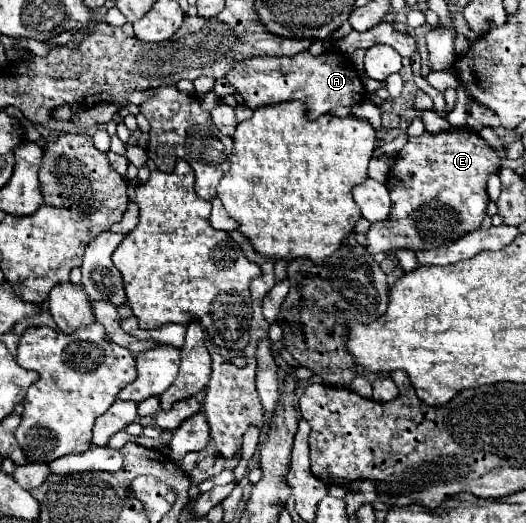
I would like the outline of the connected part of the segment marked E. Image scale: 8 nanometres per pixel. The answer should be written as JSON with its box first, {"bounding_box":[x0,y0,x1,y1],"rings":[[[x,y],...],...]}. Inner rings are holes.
{"bounding_box":[365,127,501,255],"rings":[[[457,127],[453,131],[439,133],[439,135],[423,133],[421,137],[409,139],[407,145],[397,155],[389,175],[391,203],[393,203],[391,213],[385,221],[371,225],[371,229],[367,231],[365,249],[369,249],[371,255],[391,253],[393,249],[411,249],[411,251],[431,249],[435,245],[453,241],[469,231],[479,229],[489,203],[487,189],[485,189],[487,175],[499,171],[499,167],[501,167],[501,159],[495,153],[495,149],[491,149],[477,133],[469,131],[467,127],[461,129]]]}

